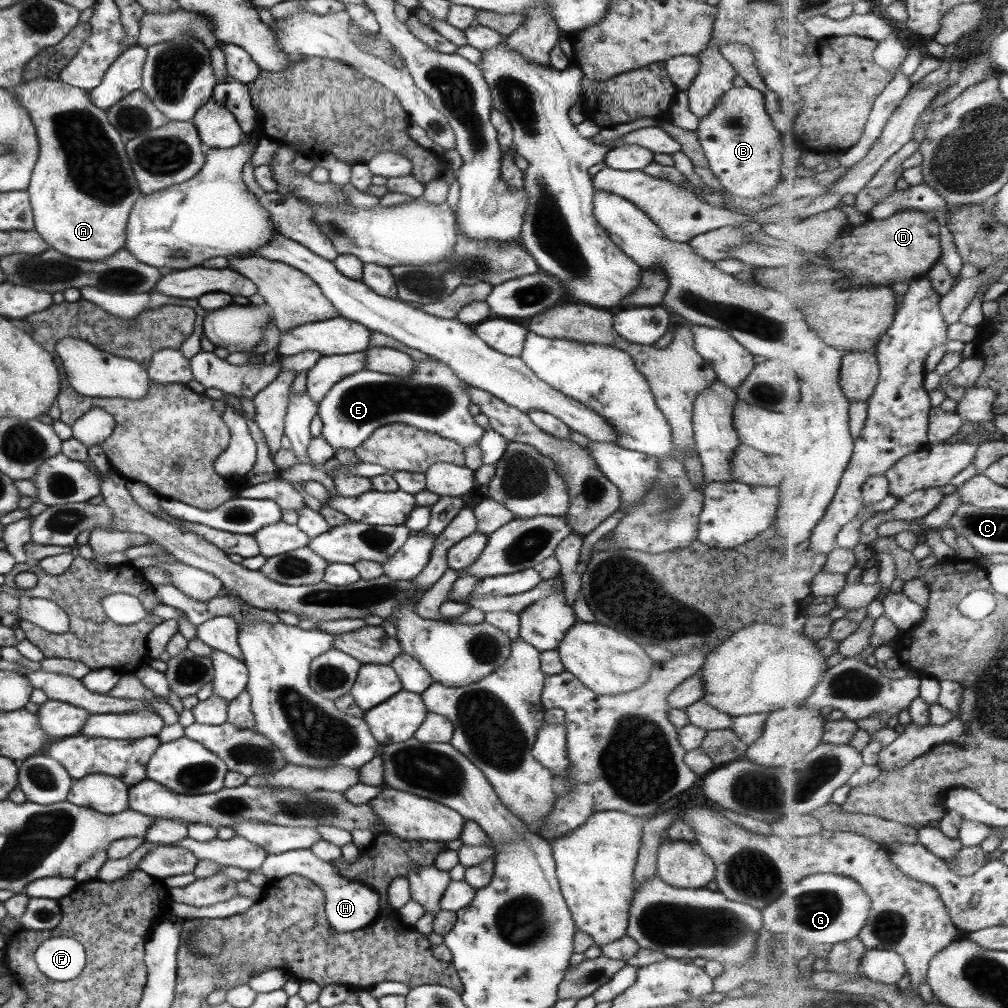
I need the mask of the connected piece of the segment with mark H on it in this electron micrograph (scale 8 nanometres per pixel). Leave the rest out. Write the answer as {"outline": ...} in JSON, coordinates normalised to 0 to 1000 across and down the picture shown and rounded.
{"outline":[[[293,842],[279,847],[265,848],[257,865],[267,873],[287,868],[297,868],[310,873],[318,880],[321,887],[321,909],[332,927],[357,923],[375,908],[375,889],[366,880],[344,873],[333,865],[326,855],[314,851],[307,842]]]}

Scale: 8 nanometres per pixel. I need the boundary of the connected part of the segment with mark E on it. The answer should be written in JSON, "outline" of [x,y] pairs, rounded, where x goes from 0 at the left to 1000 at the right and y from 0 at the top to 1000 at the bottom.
{"outline":[[[426,353],[425,357],[413,359],[412,367],[407,373],[388,373],[364,366],[348,370],[336,376],[314,402],[313,411],[319,421],[317,434],[324,438],[331,448],[336,445],[350,448],[373,425],[390,419],[406,421],[416,427],[435,431],[438,435],[452,438],[457,445],[463,445],[465,441],[469,442],[474,438],[481,427],[473,423],[463,409],[466,397],[462,390],[462,383],[463,381],[455,377],[446,365]]]}

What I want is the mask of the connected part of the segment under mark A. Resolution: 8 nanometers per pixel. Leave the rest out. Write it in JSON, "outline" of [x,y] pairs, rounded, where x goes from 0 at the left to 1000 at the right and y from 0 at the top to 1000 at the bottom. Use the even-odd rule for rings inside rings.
{"outline":[[[41,75],[33,79],[22,80],[19,85],[15,85],[10,90],[13,91],[19,103],[24,105],[27,113],[31,116],[31,121],[36,129],[38,139],[39,153],[26,188],[34,220],[33,228],[35,228],[37,233],[47,242],[48,247],[53,247],[74,258],[86,258],[90,260],[92,258],[104,258],[106,255],[114,253],[114,250],[121,248],[123,244],[124,225],[128,210],[134,199],[142,194],[141,191],[138,190],[136,181],[134,181],[134,177],[132,176],[129,161],[123,148],[123,140],[118,135],[118,131],[108,123],[108,120],[105,118],[104,110],[92,105],[86,90],[68,85],[67,83],[63,83],[58,78],[51,79],[50,77]]]}

